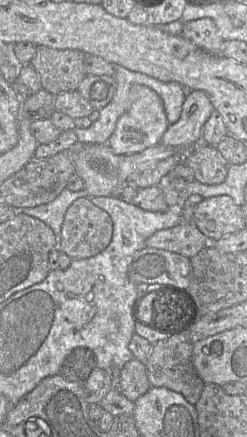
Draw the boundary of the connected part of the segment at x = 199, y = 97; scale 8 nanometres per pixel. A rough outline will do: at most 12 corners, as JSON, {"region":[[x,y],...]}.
{"region":[[187,91],[179,120],[160,144],[202,143],[203,126],[214,111],[204,91]]}

